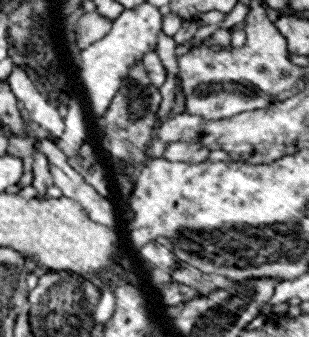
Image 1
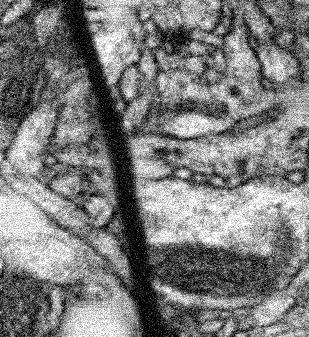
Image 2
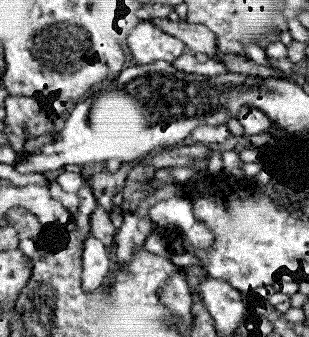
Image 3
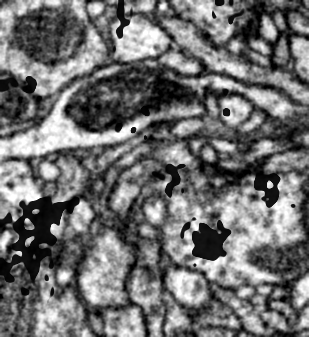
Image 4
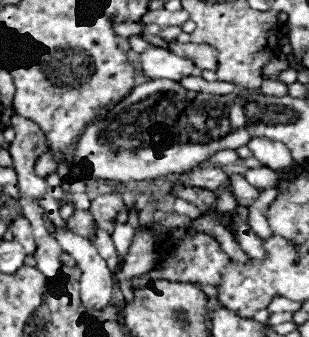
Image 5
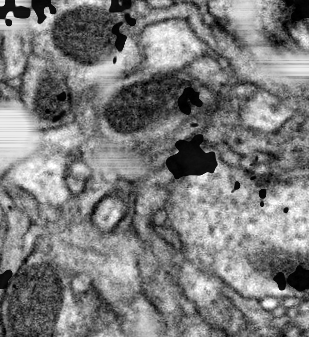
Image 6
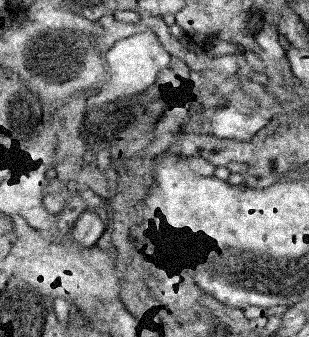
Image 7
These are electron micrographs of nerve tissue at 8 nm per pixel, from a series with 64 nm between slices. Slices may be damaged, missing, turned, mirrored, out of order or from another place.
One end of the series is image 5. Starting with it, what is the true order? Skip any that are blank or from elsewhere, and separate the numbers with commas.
5, 3, 4, 6, 7, 2, 1

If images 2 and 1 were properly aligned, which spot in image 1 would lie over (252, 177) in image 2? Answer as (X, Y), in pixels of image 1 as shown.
(292, 151)

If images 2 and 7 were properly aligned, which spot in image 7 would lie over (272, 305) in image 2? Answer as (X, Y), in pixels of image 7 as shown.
(306, 304)

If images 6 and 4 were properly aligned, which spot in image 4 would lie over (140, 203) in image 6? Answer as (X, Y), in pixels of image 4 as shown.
(112, 200)

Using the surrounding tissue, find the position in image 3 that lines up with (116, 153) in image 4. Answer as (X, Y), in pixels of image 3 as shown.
(133, 161)

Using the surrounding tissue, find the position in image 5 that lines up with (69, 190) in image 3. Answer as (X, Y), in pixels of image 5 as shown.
(74, 210)

